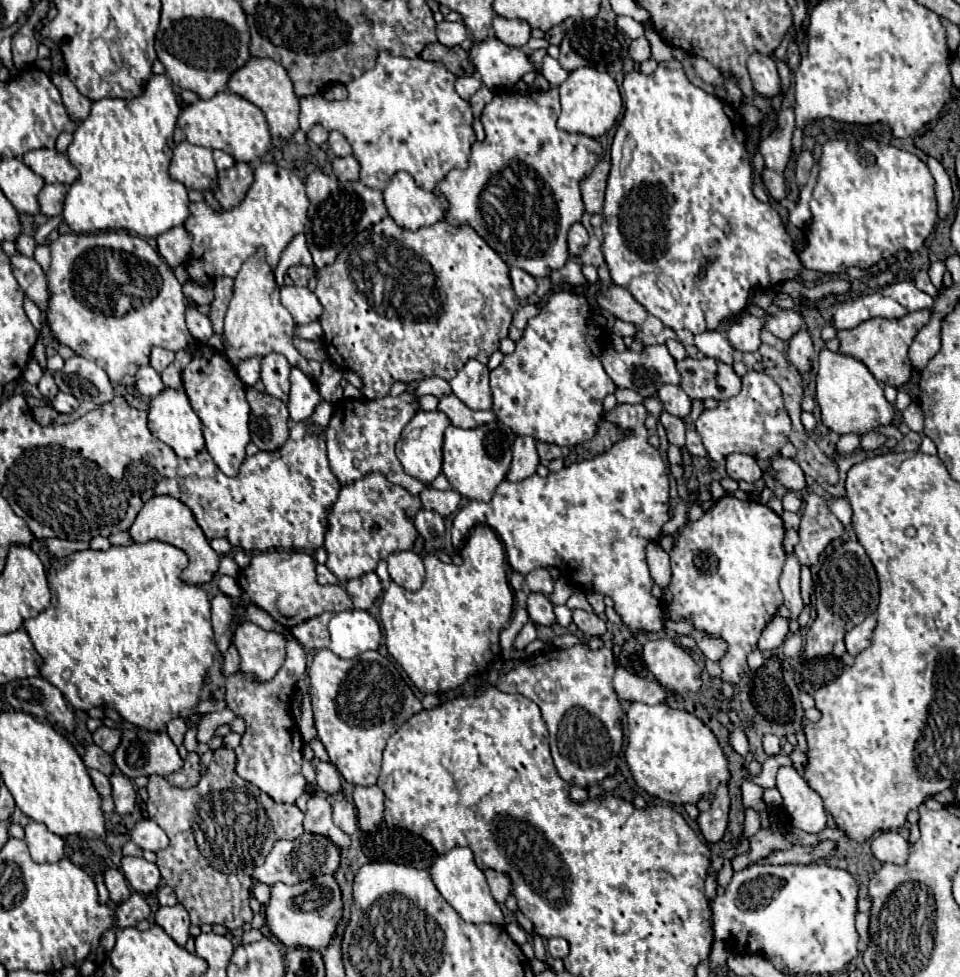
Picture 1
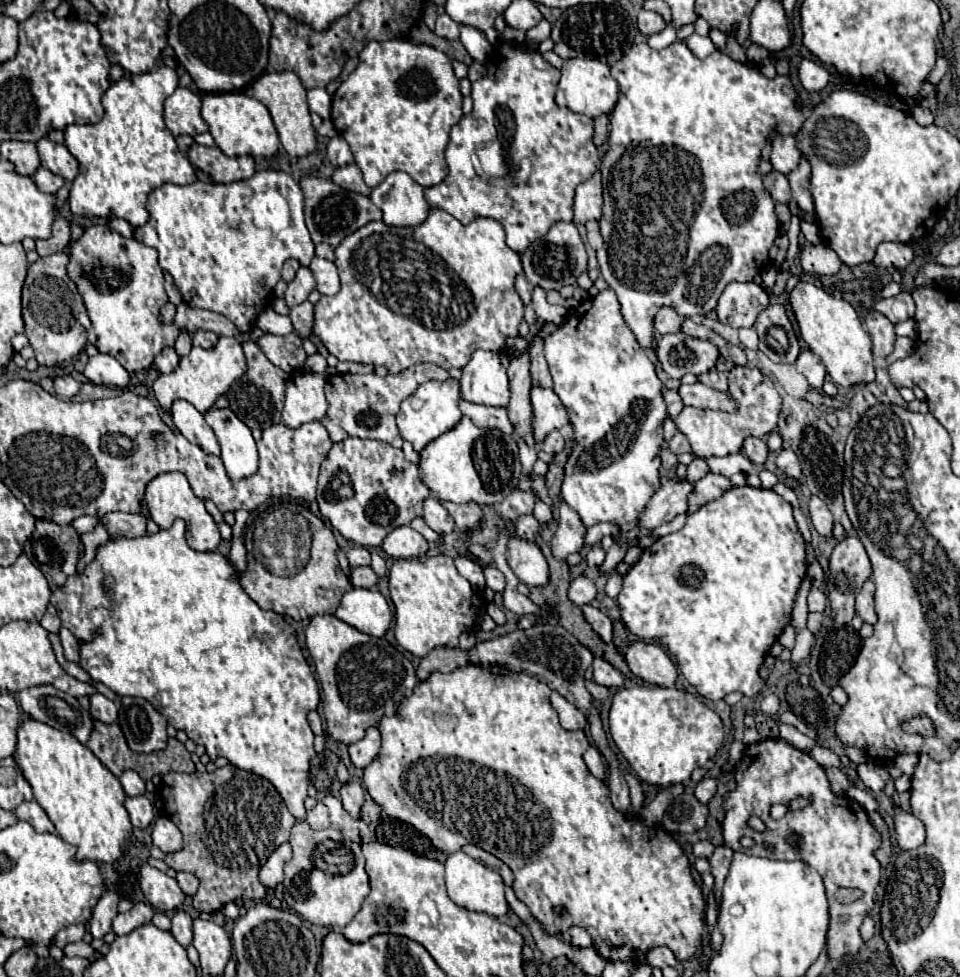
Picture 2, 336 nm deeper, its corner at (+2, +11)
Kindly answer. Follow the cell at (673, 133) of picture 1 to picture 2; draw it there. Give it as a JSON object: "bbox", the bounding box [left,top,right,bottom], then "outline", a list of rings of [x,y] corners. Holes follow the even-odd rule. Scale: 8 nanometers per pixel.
{"bbox":[598,42,806,354],"outline":[[[674,42],[674,44],[670,44],[670,46],[666,46],[666,48],[662,48],[662,50],[654,50],[654,48],[650,48],[648,44],[634,44],[618,62],[614,62],[612,66],[610,66],[610,72],[612,72],[612,78],[618,82],[618,86],[620,86],[620,98],[618,98],[618,102],[616,102],[616,106],[614,106],[614,110],[612,110],[612,116],[610,116],[610,138],[608,138],[608,152],[606,152],[606,156],[604,156],[604,168],[600,168],[600,172],[602,172],[602,186],[604,186],[604,212],[602,212],[602,218],[600,218],[600,230],[602,230],[602,238],[604,238],[604,246],[598,250],[598,264],[600,264],[600,272],[602,272],[602,278],[606,280],[606,284],[616,292],[616,296],[618,296],[618,302],[620,302],[620,306],[622,306],[622,316],[624,316],[624,320],[626,320],[626,324],[630,326],[630,330],[634,332],[634,336],[636,336],[636,340],[638,340],[638,344],[646,350],[646,352],[650,352],[650,354],[656,354],[656,340],[654,340],[654,316],[656,316],[656,312],[662,308],[662,306],[672,306],[680,316],[684,316],[684,318],[690,318],[690,316],[696,316],[696,314],[706,314],[706,312],[710,312],[710,310],[714,310],[716,308],[716,302],[718,302],[718,298],[720,298],[720,294],[722,294],[722,290],[726,288],[726,284],[730,284],[730,282],[750,282],[756,274],[758,274],[758,270],[760,268],[764,268],[768,262],[770,262],[770,258],[768,258],[768,250],[770,250],[770,246],[772,246],[772,242],[774,242],[774,238],[778,236],[778,232],[780,232],[780,224],[778,224],[778,218],[776,218],[776,214],[774,214],[774,200],[770,198],[770,194],[766,192],[766,188],[764,188],[764,184],[762,184],[762,176],[760,176],[760,172],[758,172],[758,164],[760,164],[760,150],[764,148],[764,144],[766,144],[766,140],[768,140],[768,136],[772,134],[772,132],[776,132],[776,134],[796,134],[800,128],[802,128],[802,122],[806,120],[806,116],[802,114],[802,110],[798,108],[798,92],[794,90],[794,86],[792,86],[792,78],[790,76],[782,76],[782,74],[776,74],[776,78],[766,78],[762,72],[760,72],[760,68],[758,66],[748,66],[748,64],[742,64],[742,62],[738,62],[738,60],[732,60],[728,54],[724,54],[724,52],[714,52],[714,54],[710,54],[708,58],[704,58],[704,60],[700,60],[700,58],[696,58],[690,50],[688,50],[688,46],[686,44],[682,44],[682,42]]]}

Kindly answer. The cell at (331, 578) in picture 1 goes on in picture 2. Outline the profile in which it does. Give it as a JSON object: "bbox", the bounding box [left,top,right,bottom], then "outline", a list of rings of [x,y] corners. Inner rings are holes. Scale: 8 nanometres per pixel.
{"bbox":[348,546,370,568],"outline":[[[352,546],[348,550],[348,562],[350,562],[352,568],[368,566],[370,564],[370,550],[364,548],[364,546]]]}

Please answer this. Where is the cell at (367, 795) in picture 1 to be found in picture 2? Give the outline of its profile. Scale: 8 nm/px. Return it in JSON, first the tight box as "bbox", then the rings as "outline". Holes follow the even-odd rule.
{"bbox":[350,726,380,768],"outline":[[[376,726],[366,730],[366,736],[354,744],[350,744],[350,758],[354,762],[354,766],[358,768],[366,768],[380,750],[380,732]]]}

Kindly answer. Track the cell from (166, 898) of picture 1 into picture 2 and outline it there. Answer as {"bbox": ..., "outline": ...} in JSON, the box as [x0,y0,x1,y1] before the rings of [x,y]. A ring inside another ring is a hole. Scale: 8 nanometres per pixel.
{"bbox":[176,872,198,896],"outline":[[[178,872],[176,880],[178,880],[178,884],[180,884],[180,888],[182,888],[184,894],[188,894],[188,896],[196,894],[196,890],[198,890],[198,878],[194,874],[190,874],[190,872]]]}

